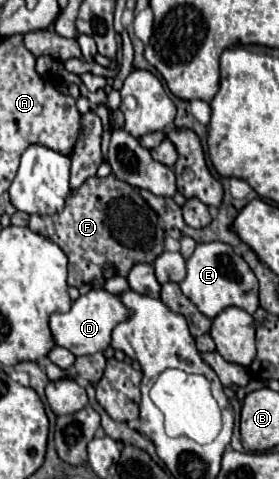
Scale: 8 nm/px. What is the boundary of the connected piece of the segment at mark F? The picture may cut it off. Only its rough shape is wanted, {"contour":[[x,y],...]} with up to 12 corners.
{"contour":[[113,173],[29,229],[69,257],[69,285],[127,277],[163,253],[163,227]]}

